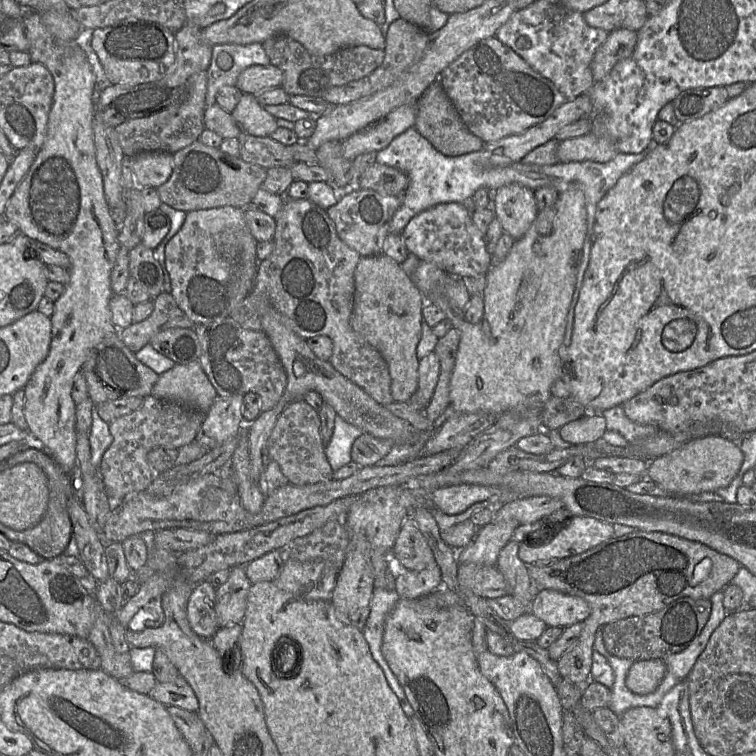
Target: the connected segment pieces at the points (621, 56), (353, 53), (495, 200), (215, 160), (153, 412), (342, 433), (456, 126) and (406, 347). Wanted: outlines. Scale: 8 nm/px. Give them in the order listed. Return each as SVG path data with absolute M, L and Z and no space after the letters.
M617 29L608 33L606 40L597 48L591 62L595 83L603 80L618 62L629 58L636 44L636 31Z
M284 34L272 36L262 43L262 47L270 59L270 64L281 70L283 75L281 87L285 92L289 95L320 98L333 87L342 86L369 75L382 64L385 55L383 50L367 46L351 46L329 55L317 56Z
M520 184L505 185L493 193L490 191L490 202L503 233L514 240L527 232L538 215L534 192Z
M196 141L173 154L172 174L166 183L157 188L157 192L163 203L184 212L223 206L246 209L251 207L251 201L266 176L267 169Z
M144 398L137 410L115 419L109 424L113 442L103 454L98 467L103 481L110 509L118 507L125 497L148 488L155 478L148 453L157 447L179 449L192 442L205 420L207 413L189 408L177 402L155 398Z
M336 416L333 435L324 448L333 471L340 469L352 461L352 445L363 433L362 429L350 424L341 416Z
M438 79L425 90L416 106L417 115L414 127L441 154L456 157L479 151L484 147L485 143L466 127Z
M385 254L361 257L354 274L355 290L350 323L371 346L377 349L389 367L391 376L391 394L395 402L406 402L418 389L417 345L421 338L422 307L425 303L422 292L418 289L399 263Z

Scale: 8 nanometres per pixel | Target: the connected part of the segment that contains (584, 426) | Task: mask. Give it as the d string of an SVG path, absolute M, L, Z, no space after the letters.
M585 414L558 430L562 440L572 445L592 443L601 438L605 431L606 420L600 414Z

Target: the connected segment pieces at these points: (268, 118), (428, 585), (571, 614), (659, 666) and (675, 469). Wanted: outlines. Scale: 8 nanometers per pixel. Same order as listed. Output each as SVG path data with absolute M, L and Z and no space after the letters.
M243 93L231 116L241 131L252 136L270 136L278 128L276 118L252 94Z
M434 563L420 571L403 570L398 573L394 590L401 599L416 600L441 587L441 570Z
M538 589L529 611L548 627L566 628L575 623L583 623L590 614L590 606L578 596Z
M662 659L634 661L627 673L626 685L636 694L650 694L661 684L666 670Z
M708 435L692 439L672 452L651 460L648 463L646 477L653 481L659 488L671 493L715 493L717 489L727 487L736 477L743 463L743 459L744 454L736 442L718 435Z

